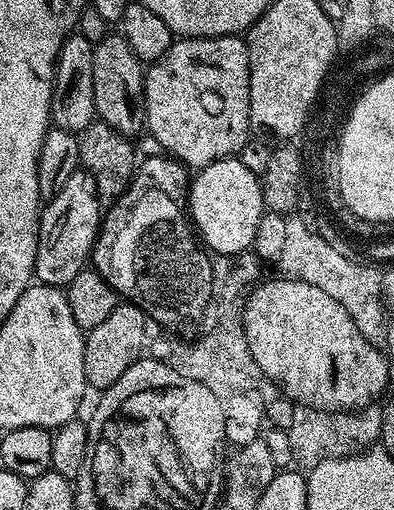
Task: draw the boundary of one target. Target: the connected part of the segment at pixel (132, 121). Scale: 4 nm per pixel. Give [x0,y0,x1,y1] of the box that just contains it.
[93,33,146,137]

